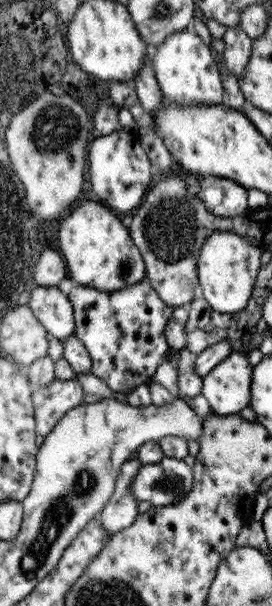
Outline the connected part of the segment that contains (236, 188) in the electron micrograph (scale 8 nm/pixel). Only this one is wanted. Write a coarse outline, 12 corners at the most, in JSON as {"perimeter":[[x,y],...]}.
{"perimeter":[[207,176],[198,198],[213,216],[246,209],[246,189]]}

